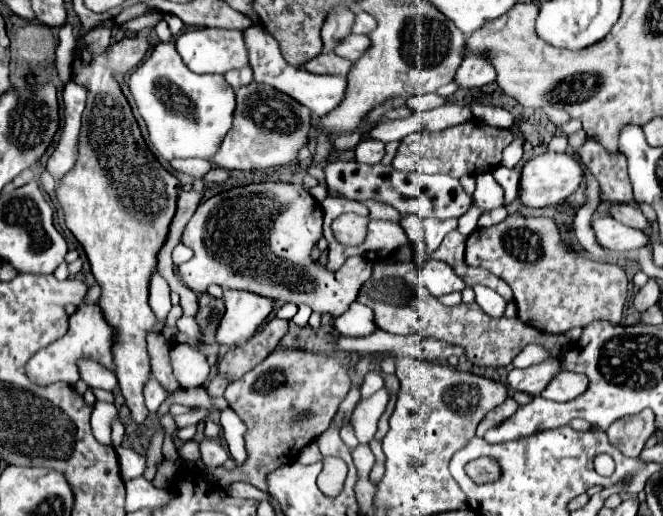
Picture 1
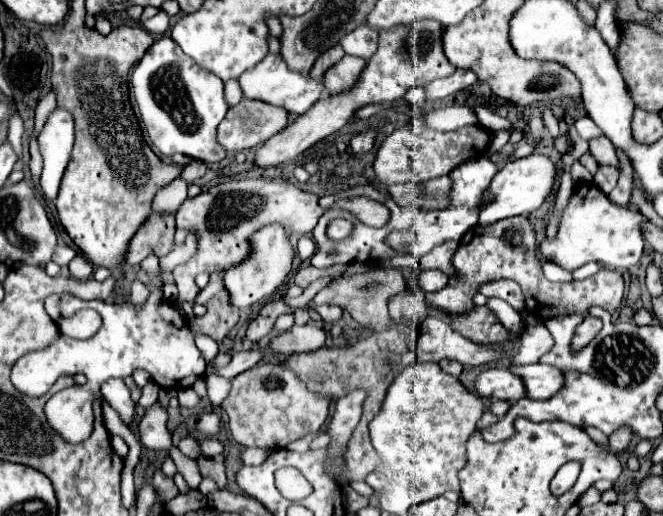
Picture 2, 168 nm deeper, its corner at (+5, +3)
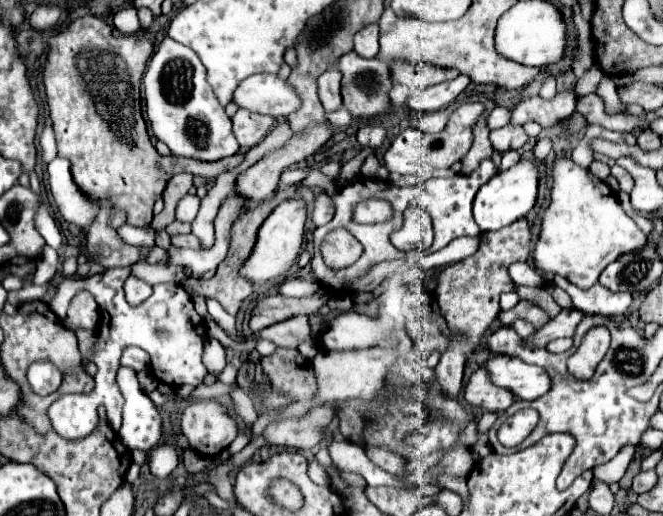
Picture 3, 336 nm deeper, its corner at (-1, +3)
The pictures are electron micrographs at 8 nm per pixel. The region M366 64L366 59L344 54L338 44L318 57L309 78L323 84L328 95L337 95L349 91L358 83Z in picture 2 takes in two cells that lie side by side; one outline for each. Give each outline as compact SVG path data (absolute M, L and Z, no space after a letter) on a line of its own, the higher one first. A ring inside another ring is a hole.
M339 44L322 53L322 55L318 57L318 60L314 62L309 78L323 84L323 77L327 73L328 69L331 69L333 65L336 65L336 62L340 61L343 55L344 50L342 50L342 47Z
M344 54L323 77L323 88L328 95L337 95L349 91L360 80L360 74L367 60Z

